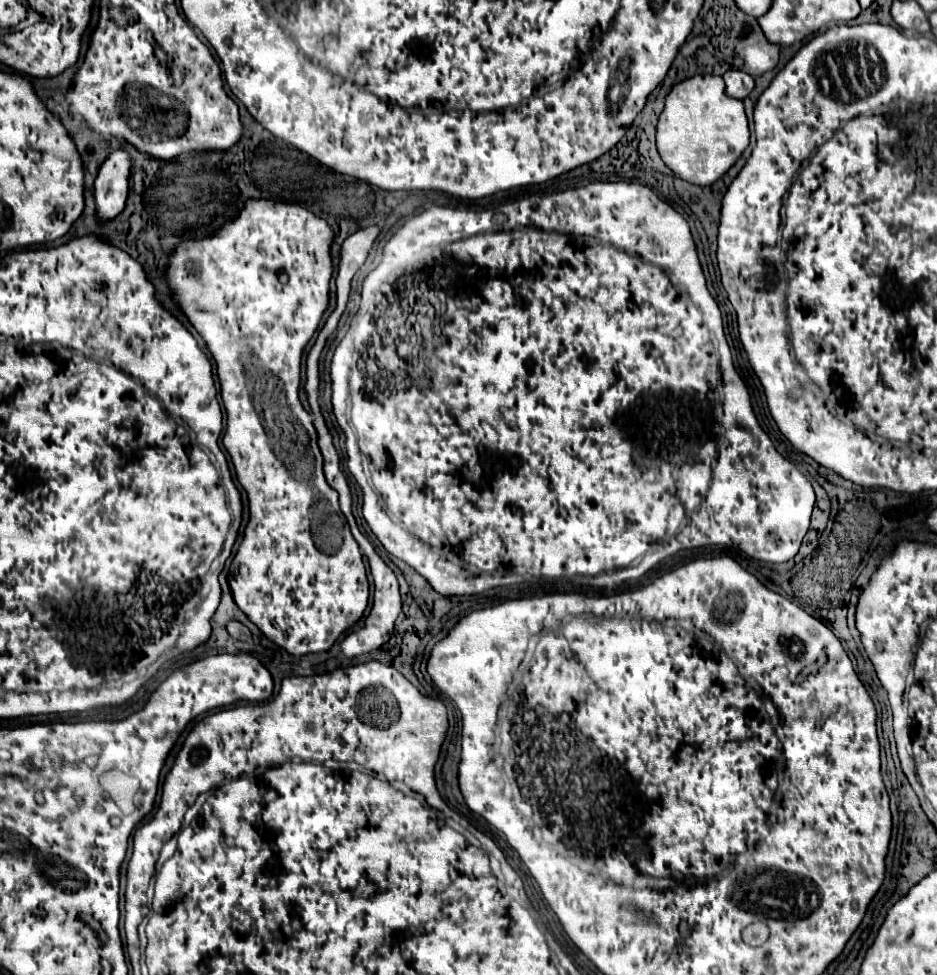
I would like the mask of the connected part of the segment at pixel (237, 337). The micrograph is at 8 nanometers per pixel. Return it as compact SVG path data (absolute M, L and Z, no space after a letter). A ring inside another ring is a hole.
M248 200L248 204L242 208L238 220L230 220L222 226L222 230L206 240L200 242L182 242L170 258L168 266L168 284L174 302L180 310L188 316L192 326L202 334L206 346L210 348L216 364L218 364L218 376L222 386L222 400L226 408L226 434L222 438L224 448L232 456L232 464L236 468L236 478L242 484L242 488L248 494L250 502L250 522L244 532L244 542L240 544L232 566L230 566L230 588L234 602L238 608L278 646L286 648L290 654L310 654L310 652L324 652L330 650L330 646L338 640L338 636L354 626L360 616L364 614L368 606L368 576L366 566L362 560L362 552L356 544L356 540L350 534L350 528L346 524L344 514L338 508L338 494L334 488L328 486L324 472L322 472L322 454L318 450L318 436L312 426L312 416L298 400L298 388L300 388L300 362L302 362L302 350L316 332L324 310L328 308L328 290L330 290L330 276L332 276L332 260L330 260L330 244L334 238L334 230L326 224L326 220L314 216L312 212L300 208L298 204L286 204L286 202L268 202L268 200Z

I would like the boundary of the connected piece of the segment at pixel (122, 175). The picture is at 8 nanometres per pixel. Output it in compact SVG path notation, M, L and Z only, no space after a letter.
M118 148L102 164L94 184L98 222L114 220L124 210L124 202L128 196L128 176L130 176L130 156L126 150Z

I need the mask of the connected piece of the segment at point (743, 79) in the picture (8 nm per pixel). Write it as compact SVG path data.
M730 70L722 78L726 84L726 96L732 96L736 100L744 100L754 88L752 76L748 76L746 72L740 72L740 70Z

